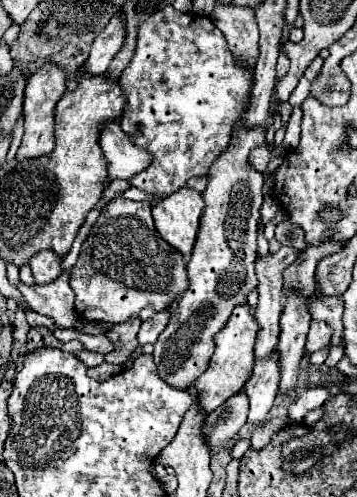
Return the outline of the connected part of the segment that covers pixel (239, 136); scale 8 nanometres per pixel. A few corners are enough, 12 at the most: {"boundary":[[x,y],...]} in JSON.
{"boundary":[[239,117],[207,171],[191,285],[153,351],[189,389],[257,289],[265,175]]}

